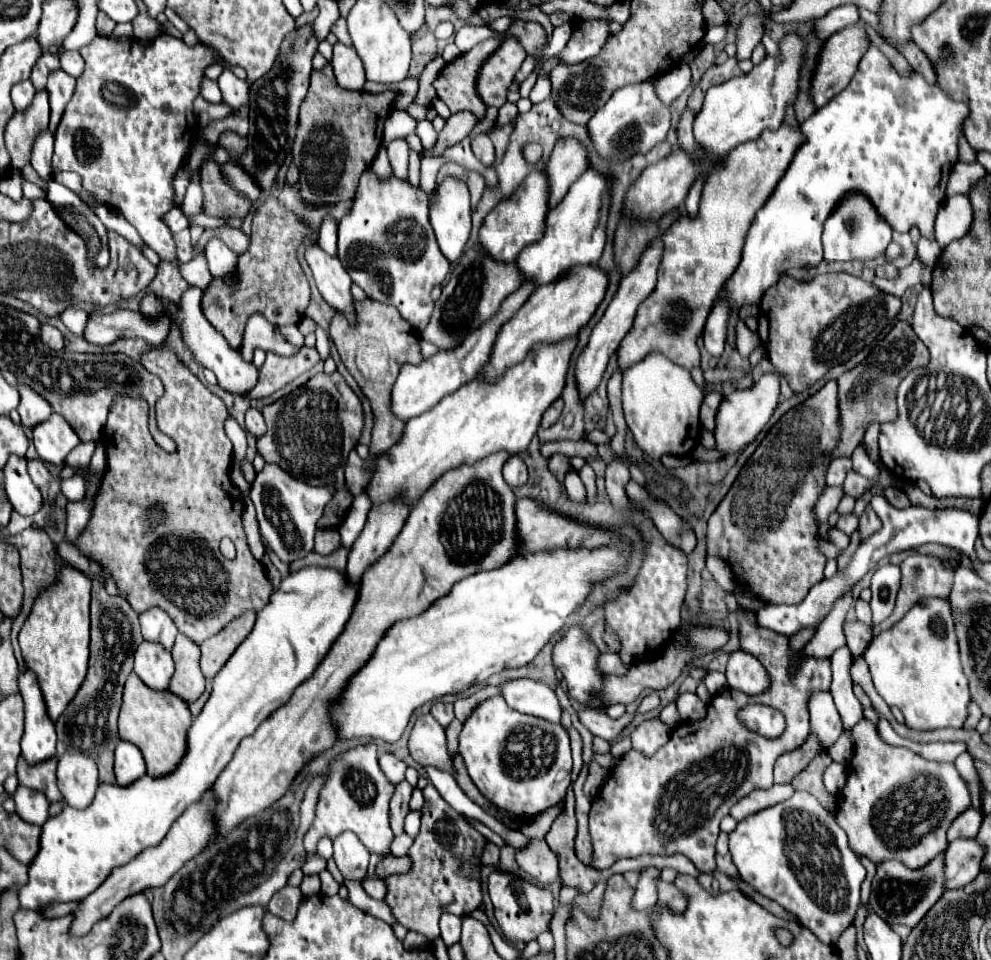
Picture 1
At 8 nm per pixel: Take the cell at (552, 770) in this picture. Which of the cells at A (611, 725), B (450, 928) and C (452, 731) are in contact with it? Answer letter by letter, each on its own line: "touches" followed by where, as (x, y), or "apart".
A: apart
B: apart
C: touches (458, 736)

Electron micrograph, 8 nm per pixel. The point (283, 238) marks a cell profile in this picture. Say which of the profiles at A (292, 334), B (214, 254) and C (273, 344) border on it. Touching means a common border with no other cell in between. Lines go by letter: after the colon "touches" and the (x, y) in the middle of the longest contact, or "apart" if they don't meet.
A: touches (288, 324)
B: touches (234, 275)
C: touches (247, 321)

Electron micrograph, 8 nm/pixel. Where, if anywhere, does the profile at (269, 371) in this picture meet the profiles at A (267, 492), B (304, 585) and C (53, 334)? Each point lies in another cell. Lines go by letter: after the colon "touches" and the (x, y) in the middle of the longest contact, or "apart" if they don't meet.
A: apart
B: apart
C: apart

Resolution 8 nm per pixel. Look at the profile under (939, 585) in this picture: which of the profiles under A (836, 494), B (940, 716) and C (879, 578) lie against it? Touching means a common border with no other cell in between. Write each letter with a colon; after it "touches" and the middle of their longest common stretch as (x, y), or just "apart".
A: apart
B: touches (907, 611)
C: touches (895, 599)

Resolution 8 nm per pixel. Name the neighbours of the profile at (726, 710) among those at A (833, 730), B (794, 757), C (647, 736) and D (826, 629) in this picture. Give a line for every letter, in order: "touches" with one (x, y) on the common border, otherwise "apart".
A: touches (807, 707)
B: touches (786, 752)
C: touches (654, 752)
D: touches (818, 657)

